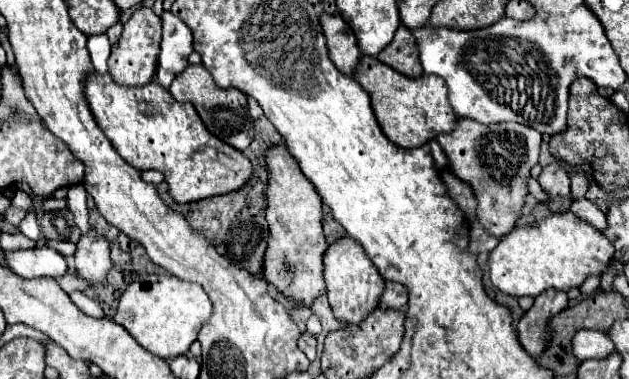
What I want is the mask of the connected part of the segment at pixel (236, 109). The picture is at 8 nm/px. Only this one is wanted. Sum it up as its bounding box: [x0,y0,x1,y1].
[170,65,254,151]

